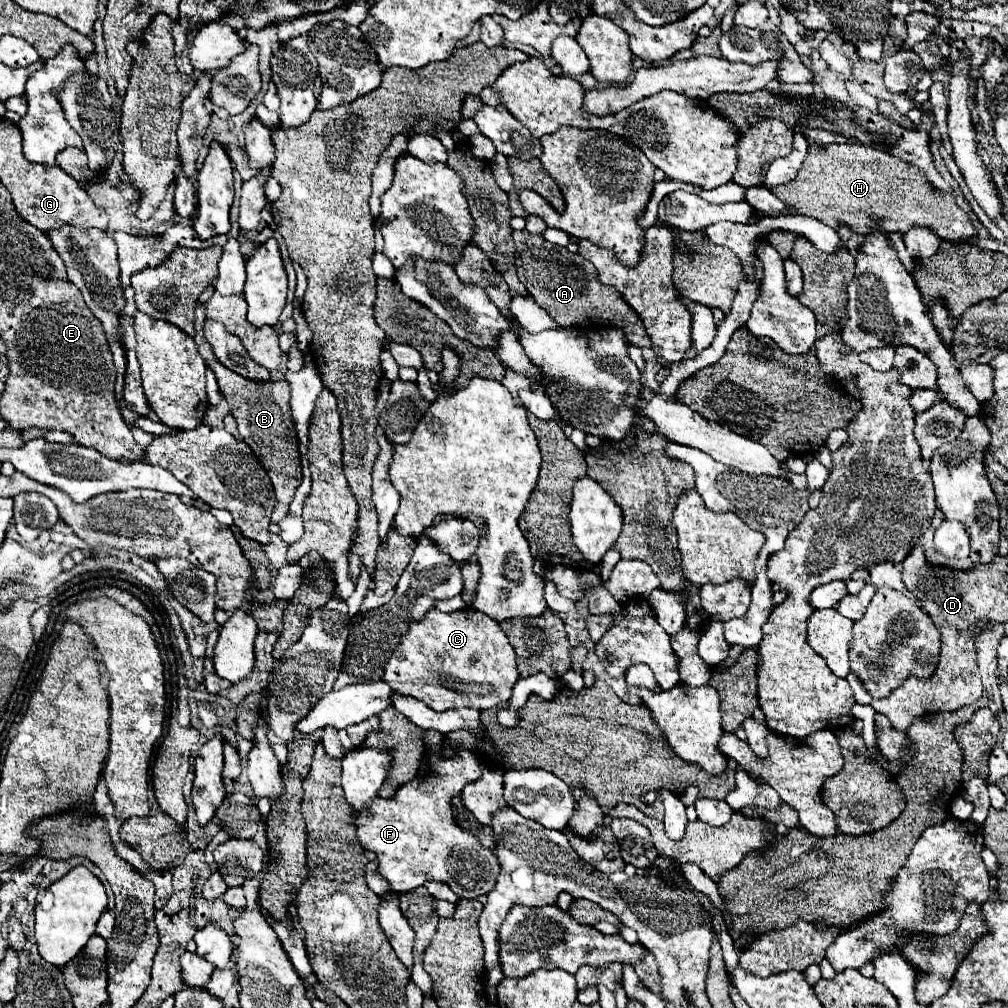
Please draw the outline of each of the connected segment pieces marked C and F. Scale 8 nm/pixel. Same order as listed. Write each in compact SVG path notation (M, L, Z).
M430 608L426 616L418 622L412 622L408 632L400 636L400 644L390 656L388 664L384 666L384 682L400 696L412 696L436 712L444 712L450 708L476 708L486 710L494 708L510 698L514 684L518 682L520 674L516 670L516 654L510 646L504 630L496 620L486 616L484 612L464 608L458 612L444 614L436 608Z
M424 730L424 758L418 774L398 788L394 798L372 800L358 812L358 842L364 850L378 856L380 872L396 892L410 892L428 880L436 880L450 886L458 898L476 900L494 888L500 874L500 860L496 852L484 848L474 834L458 828L452 798L458 796L466 784L482 776L486 762L468 748L444 754L444 740L444 734Z

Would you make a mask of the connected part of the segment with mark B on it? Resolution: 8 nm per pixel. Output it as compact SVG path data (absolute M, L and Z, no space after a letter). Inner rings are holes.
M198 305L195 310L196 336L194 336L194 342L198 344L200 354L206 360L206 366L212 368L212 372L216 374L220 392L230 404L230 414L234 416L234 420L238 424L238 432L242 434L242 440L252 448L252 452L256 454L256 458L262 462L264 470L270 476L270 482L274 486L274 496L276 496L276 506L274 506L274 512L270 518L272 518L272 522L280 522L280 518L286 516L290 500L302 480L298 440L296 440L294 422L290 418L290 406L288 406L290 388L284 380L280 380L280 382L268 380L266 384L252 384L252 380L246 380L246 378L238 376L236 372L230 372L226 366L222 366L216 360L210 344L204 338L202 329L205 320L205 308L203 305Z

